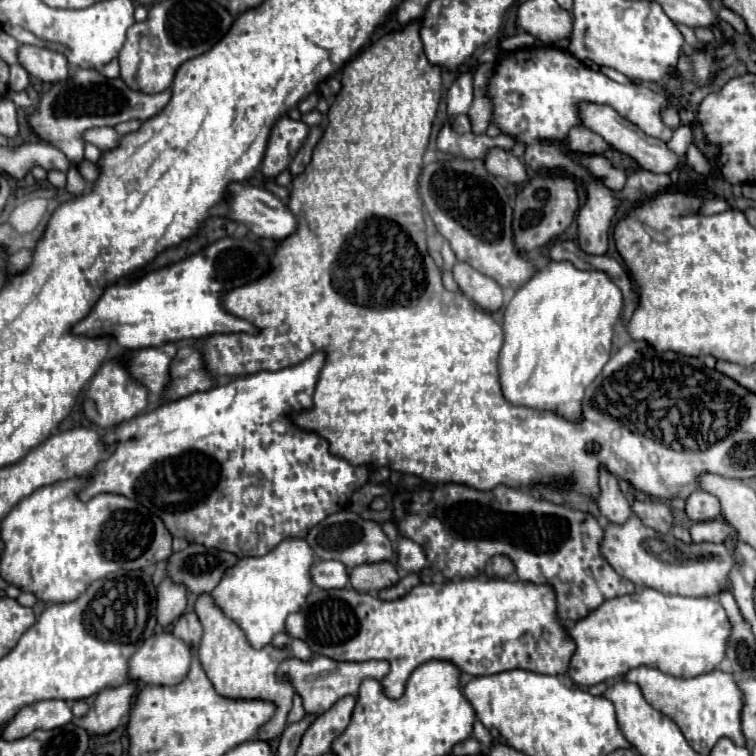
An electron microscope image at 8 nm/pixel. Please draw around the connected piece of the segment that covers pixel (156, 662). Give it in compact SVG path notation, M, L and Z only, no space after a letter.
M170 631L152 635L130 659L128 677L148 685L176 685L190 669L196 649Z

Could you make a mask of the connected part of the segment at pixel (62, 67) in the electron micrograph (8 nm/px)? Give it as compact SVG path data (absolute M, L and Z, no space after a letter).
M22 45L20 47L20 65L28 69L28 73L44 83L56 83L68 79L70 63L62 53L56 53L46 47L32 47Z

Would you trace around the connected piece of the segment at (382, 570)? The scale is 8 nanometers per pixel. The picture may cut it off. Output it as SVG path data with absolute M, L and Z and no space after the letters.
M392 561L358 565L350 571L350 585L356 591L364 591L364 593L392 587L396 585L396 581L400 581L400 575L398 575L398 567Z

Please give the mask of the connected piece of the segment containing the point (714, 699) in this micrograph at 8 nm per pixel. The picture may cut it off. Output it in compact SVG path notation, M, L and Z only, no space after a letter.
M638 667L638 669L632 669L628 675L624 675L624 679L638 683L644 693L644 699L654 709L662 711L664 715L668 715L676 721L676 725L682 729L686 741L692 745L692 749L698 755L708 755L720 737L728 737L736 745L748 745L748 741L742 735L742 727L740 727L744 697L742 697L742 691L732 673L714 669L714 671L710 671L706 675L698 675L694 679L676 679L658 669Z

